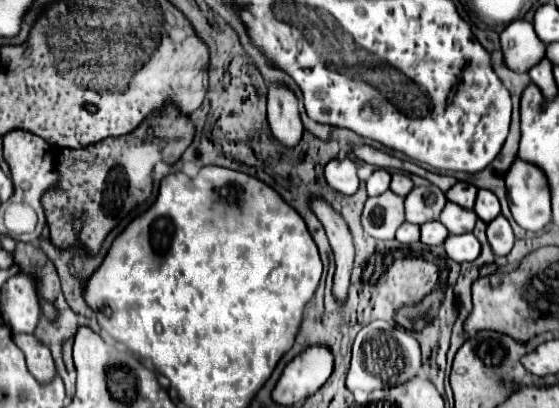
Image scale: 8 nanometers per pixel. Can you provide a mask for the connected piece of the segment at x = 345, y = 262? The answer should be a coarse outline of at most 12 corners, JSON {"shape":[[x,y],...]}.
{"shape":[[323,200],[311,204],[335,254],[333,294],[347,298],[353,240],[339,214]]}

